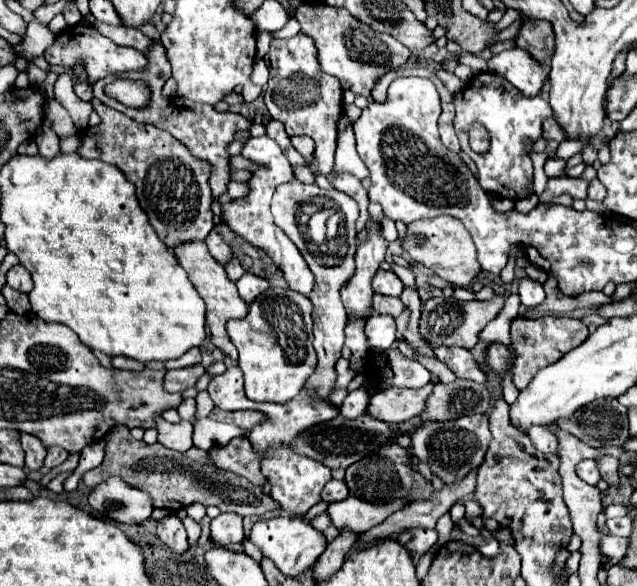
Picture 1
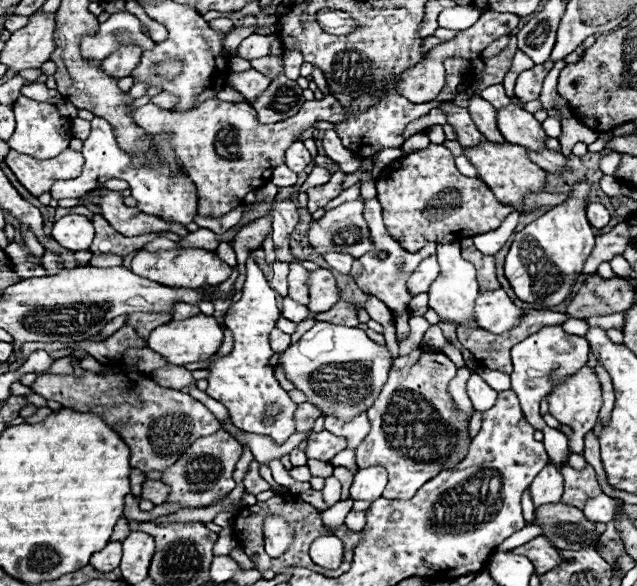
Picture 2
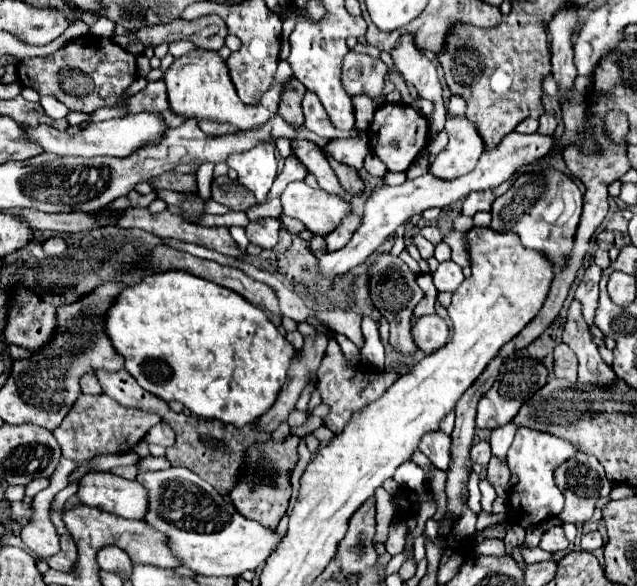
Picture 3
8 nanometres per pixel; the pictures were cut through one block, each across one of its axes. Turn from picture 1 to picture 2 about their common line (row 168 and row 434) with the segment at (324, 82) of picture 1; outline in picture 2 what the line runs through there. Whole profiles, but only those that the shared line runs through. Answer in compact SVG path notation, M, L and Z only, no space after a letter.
M328 430L324 432L312 432L308 436L308 446L306 446L306 456L316 458L322 462L330 462L338 452L346 448L346 438L334 436Z

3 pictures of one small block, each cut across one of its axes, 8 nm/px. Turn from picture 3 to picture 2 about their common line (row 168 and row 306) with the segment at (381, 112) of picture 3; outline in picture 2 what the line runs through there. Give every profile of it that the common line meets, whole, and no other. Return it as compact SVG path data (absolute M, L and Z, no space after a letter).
M376 198L372 200L364 200L364 216L366 216L366 222L368 222L368 228L370 228L370 240L374 240L374 250L366 252L360 262L364 266L364 272L362 276L358 278L358 286L366 292L366 294L376 294L390 310L394 312L406 312L408 308L408 302L410 302L410 294L406 290L406 280L408 276L414 272L414 268L426 258L426 256L434 256L436 254L436 244L426 244L420 252L416 254L410 254L406 252L386 230L384 222L382 222L382 206Z

